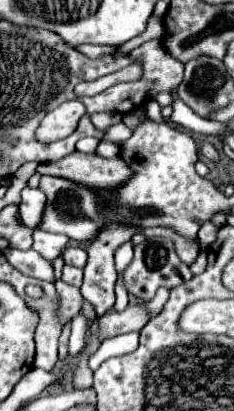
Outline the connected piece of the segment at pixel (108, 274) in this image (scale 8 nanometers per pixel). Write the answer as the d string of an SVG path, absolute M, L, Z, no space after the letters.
M106 228L96 240L88 246L88 262L84 266L82 296L86 302L94 304L96 316L104 316L114 308L114 286L116 286L116 268L114 268L114 250L128 242L138 228Z

